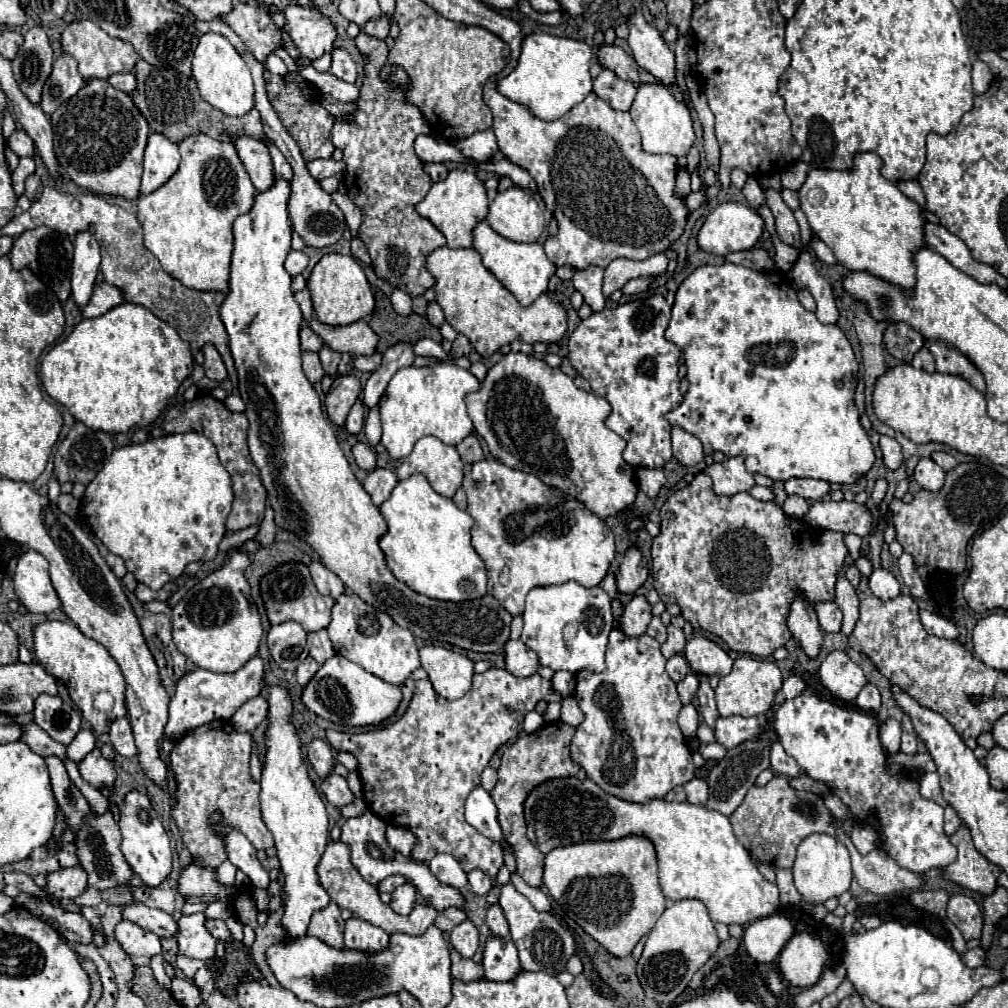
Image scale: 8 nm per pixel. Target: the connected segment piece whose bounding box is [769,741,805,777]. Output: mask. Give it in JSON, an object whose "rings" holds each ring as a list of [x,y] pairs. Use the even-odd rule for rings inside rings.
{"rings":[[[779,741],[771,743],[769,757],[771,757],[773,771],[777,771],[779,775],[785,775],[785,777],[801,777],[801,775],[805,775],[805,771],[799,767],[799,763],[791,755],[785,753],[785,749],[781,747]]]}

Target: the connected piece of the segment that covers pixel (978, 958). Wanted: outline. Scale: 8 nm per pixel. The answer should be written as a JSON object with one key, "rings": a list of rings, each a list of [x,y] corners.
{"rings":[[[975,947],[975,949],[969,949],[965,955],[963,955],[963,961],[965,965],[969,967],[981,967],[985,963],[985,951],[981,947]]]}

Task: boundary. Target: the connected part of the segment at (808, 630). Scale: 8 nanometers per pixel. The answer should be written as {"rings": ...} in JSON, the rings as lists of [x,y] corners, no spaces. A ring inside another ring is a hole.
{"rings":[[[799,595],[791,603],[791,613],[787,617],[787,625],[789,625],[789,631],[793,633],[793,639],[803,649],[803,653],[809,659],[815,659],[819,655],[819,649],[823,643],[823,633],[819,629],[815,609],[807,603],[807,599],[803,595]]]}

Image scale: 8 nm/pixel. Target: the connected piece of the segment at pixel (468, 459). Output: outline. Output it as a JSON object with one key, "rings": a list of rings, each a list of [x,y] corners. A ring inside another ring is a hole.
{"rings":[[[469,435],[467,439],[463,439],[459,445],[457,445],[457,451],[463,459],[463,463],[477,463],[483,459],[483,451],[481,451],[481,443],[475,435]]]}

